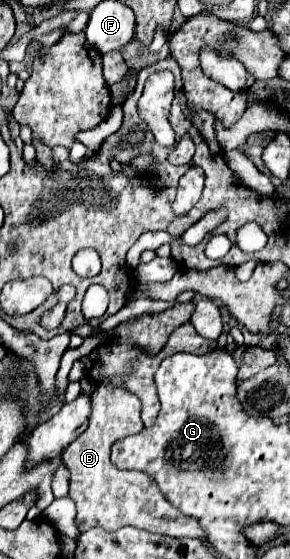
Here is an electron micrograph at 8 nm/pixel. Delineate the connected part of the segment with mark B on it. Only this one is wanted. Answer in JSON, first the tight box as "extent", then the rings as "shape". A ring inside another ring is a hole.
{"extent":[64,382,204,538],"shape":[[[98,382],[92,392],[92,416],[90,424],[76,442],[72,442],[64,454],[64,466],[70,472],[68,496],[76,502],[76,526],[80,532],[100,526],[104,530],[118,530],[122,526],[136,526],[148,532],[172,536],[172,538],[204,538],[198,522],[192,516],[184,516],[176,510],[158,490],[156,482],[140,472],[118,470],[110,462],[110,446],[130,434],[138,434],[144,426],[140,420],[138,396],[128,390],[114,388],[108,382]]]}

